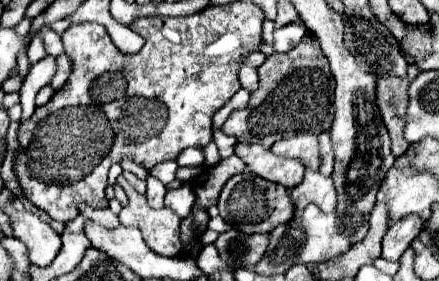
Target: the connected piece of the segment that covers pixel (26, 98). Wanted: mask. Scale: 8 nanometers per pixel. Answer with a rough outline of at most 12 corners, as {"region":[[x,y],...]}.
{"region":[[56,58],[32,64],[20,88],[22,120],[34,110],[34,98],[56,74]]}

